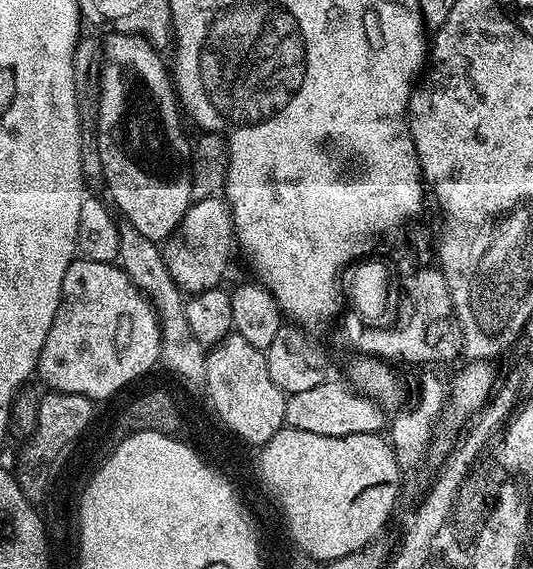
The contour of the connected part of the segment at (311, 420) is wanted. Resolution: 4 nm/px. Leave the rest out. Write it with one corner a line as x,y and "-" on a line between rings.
328,378
320,386
312,386
312,390
289,393
284,410
285,427
329,436
381,433
388,424
387,409
376,403
372,397
363,396
345,379
342,380

